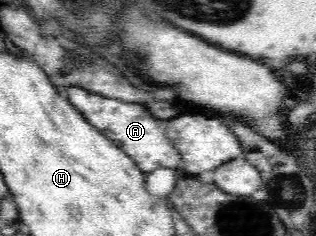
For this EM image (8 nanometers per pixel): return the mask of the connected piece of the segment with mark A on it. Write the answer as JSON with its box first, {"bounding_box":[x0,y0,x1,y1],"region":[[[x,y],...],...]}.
{"bounding_box":[66,86,180,173],"region":[[[70,86],[66,94],[68,94],[68,100],[73,108],[78,108],[90,124],[94,124],[94,127],[104,136],[108,136],[112,142],[116,142],[140,166],[142,172],[149,173],[157,168],[176,168],[180,164],[179,150],[172,144],[167,134],[158,128],[158,120],[152,118],[144,106],[98,96],[98,94],[86,92],[78,86]]]}

